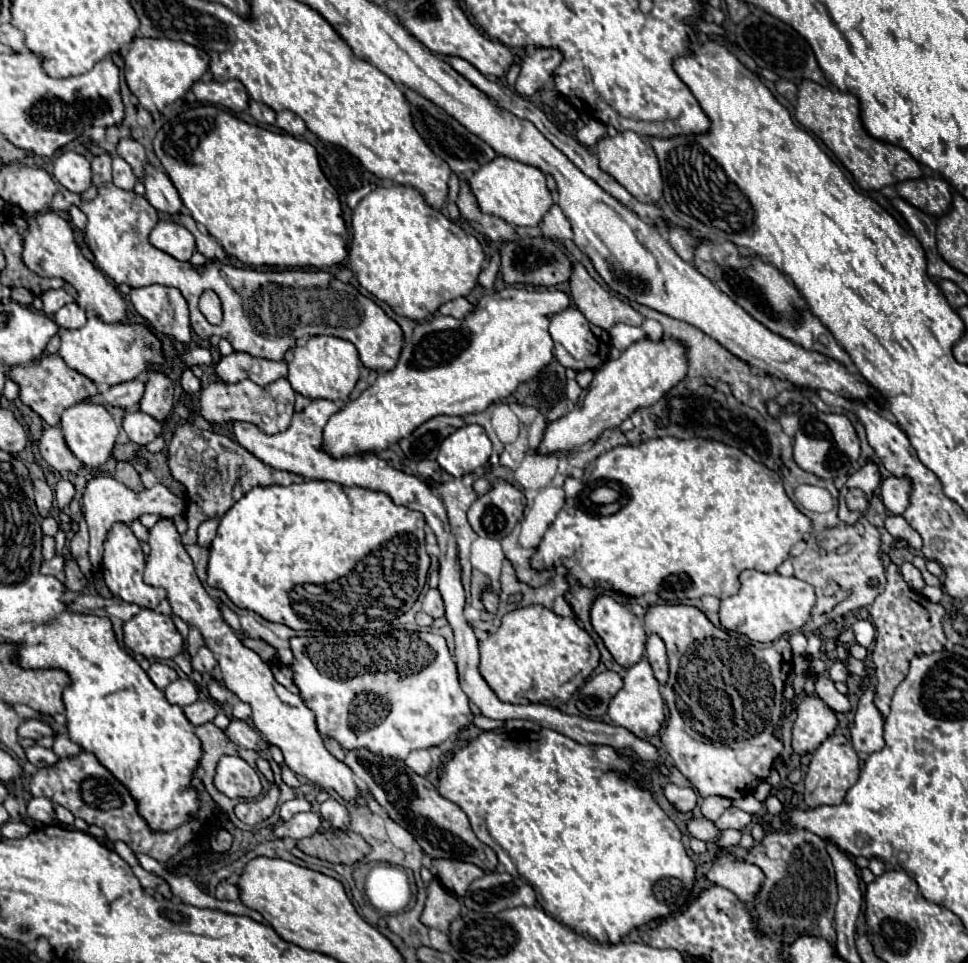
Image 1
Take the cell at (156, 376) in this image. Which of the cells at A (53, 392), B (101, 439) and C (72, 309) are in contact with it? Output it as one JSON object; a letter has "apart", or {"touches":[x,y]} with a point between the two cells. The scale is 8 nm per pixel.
{"A":"apart","B":"apart","C":"apart"}

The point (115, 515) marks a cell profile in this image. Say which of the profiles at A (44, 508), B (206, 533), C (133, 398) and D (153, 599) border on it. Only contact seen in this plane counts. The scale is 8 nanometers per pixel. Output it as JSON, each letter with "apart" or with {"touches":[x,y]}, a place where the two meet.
{"A":"apart","B":"apart","C":"apart","D":{"touches":[106,537]}}

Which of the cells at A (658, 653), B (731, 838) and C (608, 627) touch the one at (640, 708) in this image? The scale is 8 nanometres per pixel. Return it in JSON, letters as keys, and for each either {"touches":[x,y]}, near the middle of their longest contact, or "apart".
{"A":{"touches":[652,671]},"B":"apart","C":{"touches":[635,662]}}

